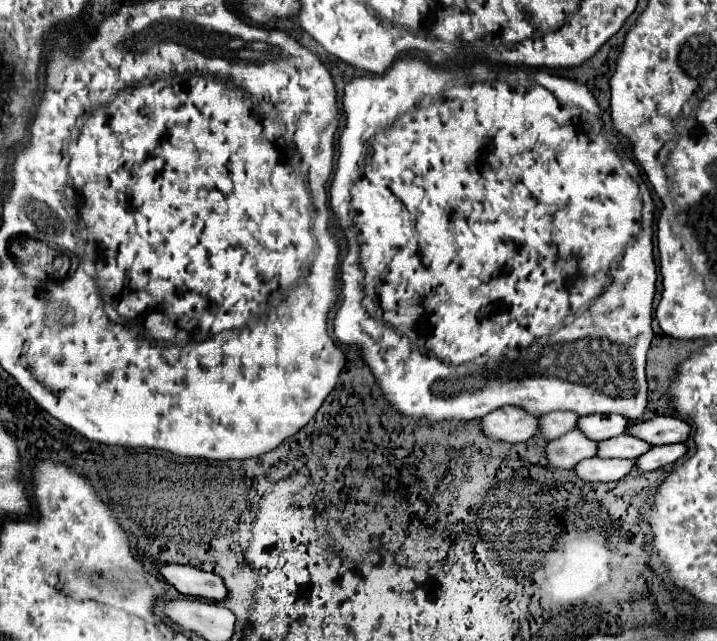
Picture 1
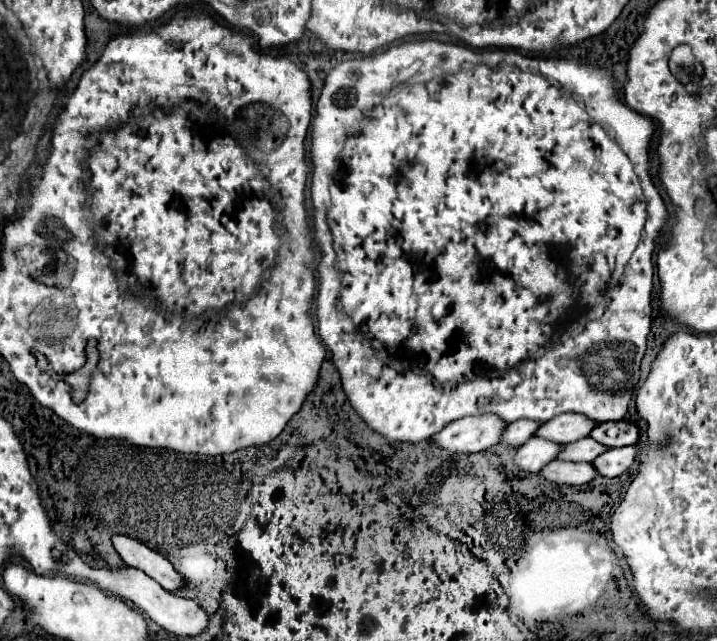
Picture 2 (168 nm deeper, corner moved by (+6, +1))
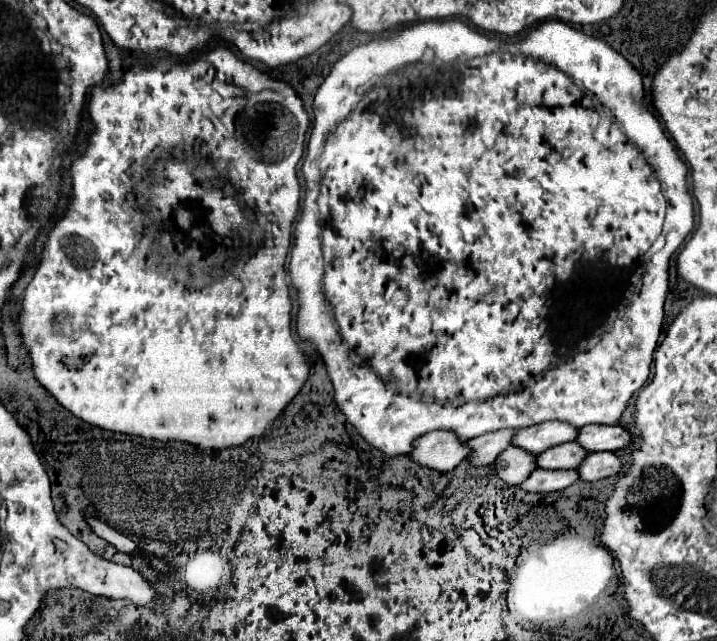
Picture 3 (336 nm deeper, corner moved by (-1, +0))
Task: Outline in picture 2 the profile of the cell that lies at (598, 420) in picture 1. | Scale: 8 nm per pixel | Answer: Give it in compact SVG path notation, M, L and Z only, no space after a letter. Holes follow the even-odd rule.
M564 413L564 415L558 415L546 423L542 423L538 427L538 437L542 439L550 439L554 443L572 443L572 441L578 441L582 437L588 437L590 431L594 429L594 421L578 415L578 413Z

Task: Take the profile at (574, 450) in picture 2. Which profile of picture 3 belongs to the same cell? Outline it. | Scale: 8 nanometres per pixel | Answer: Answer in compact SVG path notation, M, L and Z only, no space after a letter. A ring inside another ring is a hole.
M567 442L567 444L559 444L559 446L549 448L543 454L539 454L539 466L545 470L579 468L579 464L587 458L587 454L589 452L585 452L585 448L581 448L581 444Z

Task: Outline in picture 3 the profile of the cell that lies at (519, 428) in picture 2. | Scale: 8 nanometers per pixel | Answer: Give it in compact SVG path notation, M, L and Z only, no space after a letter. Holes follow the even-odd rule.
M501 430L501 432L489 432L483 436L477 436L469 442L469 446L473 448L471 452L471 462L485 466L485 464L493 464L497 460L497 456L511 446L513 436L517 434L517 430Z

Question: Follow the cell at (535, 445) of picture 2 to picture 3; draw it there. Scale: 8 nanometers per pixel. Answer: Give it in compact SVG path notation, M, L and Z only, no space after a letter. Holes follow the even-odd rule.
M509 446L495 462L497 474L507 484L521 484L529 478L529 474L537 468L537 456L533 452L527 452L517 446Z

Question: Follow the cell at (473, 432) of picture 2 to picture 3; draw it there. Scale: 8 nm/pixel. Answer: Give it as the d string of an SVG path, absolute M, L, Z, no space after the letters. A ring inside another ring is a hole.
M437 430L417 440L411 458L421 466L447 472L461 464L469 456L469 452L471 448L467 446L467 440L457 438L449 430Z

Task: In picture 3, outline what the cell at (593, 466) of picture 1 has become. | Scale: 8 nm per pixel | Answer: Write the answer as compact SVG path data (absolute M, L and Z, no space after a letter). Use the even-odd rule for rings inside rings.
M537 468L529 480L521 484L527 492L555 492L571 486L573 482L579 480L577 470L543 470Z

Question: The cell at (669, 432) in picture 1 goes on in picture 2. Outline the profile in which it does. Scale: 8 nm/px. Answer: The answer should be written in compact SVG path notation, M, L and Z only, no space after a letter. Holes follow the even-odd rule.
M608 421L596 425L590 437L602 443L604 447L626 447L638 443L640 431L634 423L628 421Z

